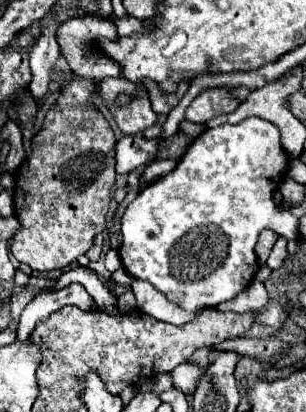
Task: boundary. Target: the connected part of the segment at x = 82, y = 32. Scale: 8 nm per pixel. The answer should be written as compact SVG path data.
M99 16L71 18L71 20L63 22L63 24L57 28L55 36L57 36L57 42L59 42L59 48L61 48L63 56L67 58L71 70L73 70L77 76L81 76L81 78L93 78L95 82L101 82L103 78L109 78L109 76L121 76L121 68L119 68L113 60L109 60L107 56L99 56L91 46L87 46L87 44L93 42L93 38L111 38L111 40L119 38L115 26L111 26L109 20L101 20Z

